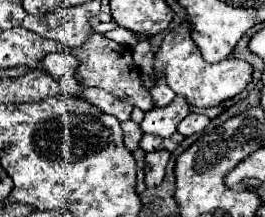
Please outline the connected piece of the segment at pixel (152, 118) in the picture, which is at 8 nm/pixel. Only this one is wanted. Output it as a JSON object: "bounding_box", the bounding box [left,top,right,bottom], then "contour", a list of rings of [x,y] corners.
{"bounding_box":[141,97,189,137],"contour":[[[175,97],[175,101],[161,109],[151,109],[145,113],[145,119],[141,123],[143,133],[153,133],[159,137],[171,137],[177,131],[177,125],[183,121],[183,117],[189,115],[189,105]]]}

